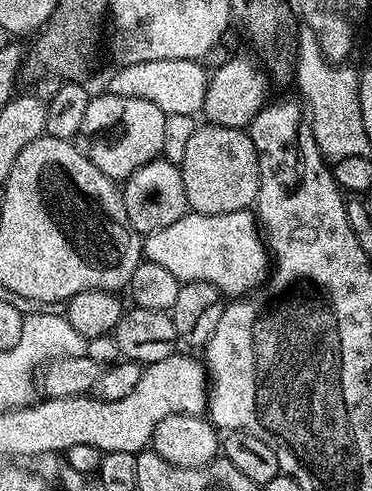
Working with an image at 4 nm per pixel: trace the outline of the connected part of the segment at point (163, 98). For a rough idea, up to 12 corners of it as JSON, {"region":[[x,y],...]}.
{"region":[[189,59],[120,65],[106,92],[195,117],[208,70]]}

